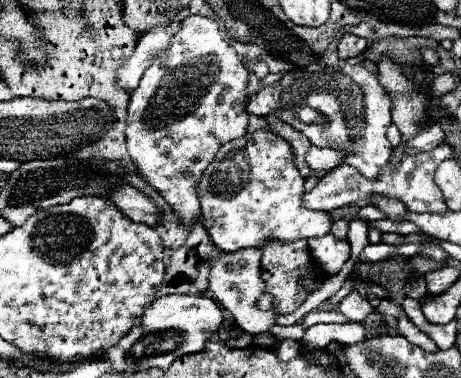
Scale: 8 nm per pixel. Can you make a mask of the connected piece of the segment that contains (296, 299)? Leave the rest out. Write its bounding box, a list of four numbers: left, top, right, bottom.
[262,240,310,314]

